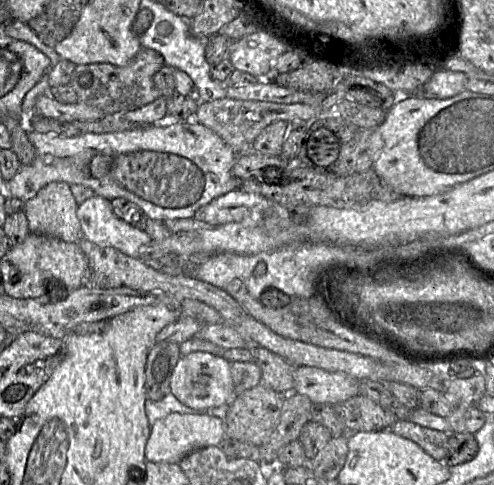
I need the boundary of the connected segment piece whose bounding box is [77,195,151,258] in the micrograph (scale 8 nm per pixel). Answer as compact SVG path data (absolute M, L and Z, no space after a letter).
M97 195L78 206L77 218L86 240L98 245L113 247L131 258L142 258L142 250L151 242L150 237L143 230L117 218L110 201Z

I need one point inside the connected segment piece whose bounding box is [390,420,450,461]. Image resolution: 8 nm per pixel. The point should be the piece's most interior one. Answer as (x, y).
(435, 443)

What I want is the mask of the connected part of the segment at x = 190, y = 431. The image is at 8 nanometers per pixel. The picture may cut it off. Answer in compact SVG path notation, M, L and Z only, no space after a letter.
M171 413L151 427L151 435L145 448L147 461L179 463L189 453L207 447L218 446L225 437L224 422L208 414Z

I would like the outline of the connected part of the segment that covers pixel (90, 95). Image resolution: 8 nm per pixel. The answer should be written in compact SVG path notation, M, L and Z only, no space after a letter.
M141 48L126 66L110 63L77 65L69 85L76 92L79 102L101 110L106 116L123 114L139 109L162 96L154 83L154 75L164 65L164 57L159 52Z

